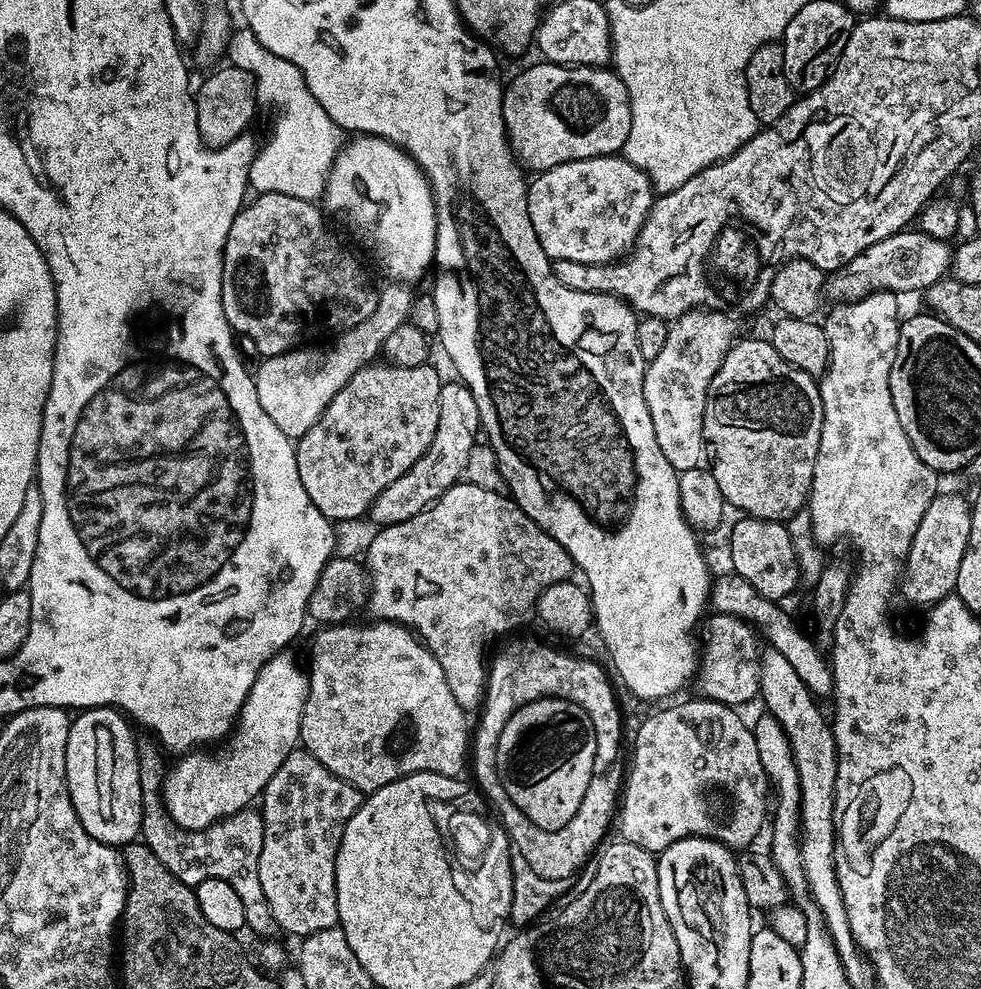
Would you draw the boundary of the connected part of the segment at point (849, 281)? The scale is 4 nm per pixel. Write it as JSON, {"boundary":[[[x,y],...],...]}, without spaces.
{"boundary":[[[912,230],[896,232],[893,236],[876,242],[858,254],[846,267],[831,273],[826,280],[827,299],[832,299],[832,302],[860,300],[878,291],[920,294],[934,282],[945,279],[952,266],[953,249],[949,241],[930,238],[919,230],[910,231]]]}

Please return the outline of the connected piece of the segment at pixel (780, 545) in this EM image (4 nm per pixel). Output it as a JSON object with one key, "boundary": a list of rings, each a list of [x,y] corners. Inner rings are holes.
{"boundary":[[[744,516],[734,526],[733,537],[726,549],[732,555],[731,571],[754,586],[758,594],[777,602],[783,601],[801,583],[801,570],[794,545],[785,525],[779,520],[759,520]]]}

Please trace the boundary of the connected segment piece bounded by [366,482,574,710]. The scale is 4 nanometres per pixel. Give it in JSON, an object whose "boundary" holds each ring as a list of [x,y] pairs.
{"boundary":[[[467,482],[455,484],[453,488],[443,492],[432,507],[423,508],[418,514],[414,514],[414,518],[406,518],[406,522],[383,525],[366,553],[366,571],[370,577],[366,612],[372,615],[369,617],[373,621],[392,620],[395,624],[402,624],[413,629],[426,647],[432,651],[434,658],[438,658],[438,666],[442,666],[442,674],[446,674],[446,682],[450,685],[450,694],[454,694],[458,706],[462,706],[465,710],[479,709],[481,701],[486,696],[484,647],[495,636],[500,636],[503,632],[514,631],[528,615],[531,617],[536,606],[536,599],[550,586],[569,579],[573,575],[571,572],[574,572],[574,565],[567,550],[550,533],[542,530],[542,526],[538,526],[532,521],[518,507],[511,495],[501,492],[495,492],[492,488],[483,488],[480,484],[467,484]]]}

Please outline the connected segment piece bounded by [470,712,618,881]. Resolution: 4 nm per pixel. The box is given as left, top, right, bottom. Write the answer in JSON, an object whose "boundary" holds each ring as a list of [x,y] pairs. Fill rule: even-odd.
{"boundary":[[[506,712],[502,718],[502,724],[484,724],[480,715],[477,717],[472,737],[470,740],[470,770],[474,772],[473,781],[477,789],[491,800],[500,817],[498,817],[501,827],[506,832],[511,845],[515,848],[519,859],[524,860],[528,868],[539,874],[542,878],[551,880],[567,881],[569,877],[576,873],[587,861],[597,853],[603,845],[603,838],[607,834],[610,824],[615,821],[618,804],[610,804],[604,808],[602,804],[586,804],[586,799],[582,798],[582,803],[578,806],[578,811],[570,818],[566,826],[556,831],[542,830],[536,826],[530,818],[523,814],[522,810],[514,802],[510,801],[510,796],[502,784],[501,775],[497,770],[497,750],[498,741],[502,732],[506,728],[506,723],[513,717],[513,714]],[[494,738],[494,740],[488,740]],[[602,842],[602,843],[601,843]]]}

